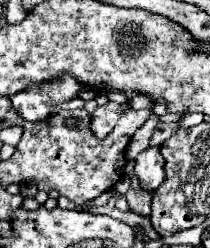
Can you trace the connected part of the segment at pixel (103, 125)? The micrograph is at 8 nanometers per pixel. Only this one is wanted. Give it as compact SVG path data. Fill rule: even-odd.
M128 100L122 102L122 104L116 104L116 102L109 101L106 106L98 106L94 112L92 112L92 132L98 136L98 138L105 138L108 132L111 132L120 117L122 112L130 110L130 104Z

